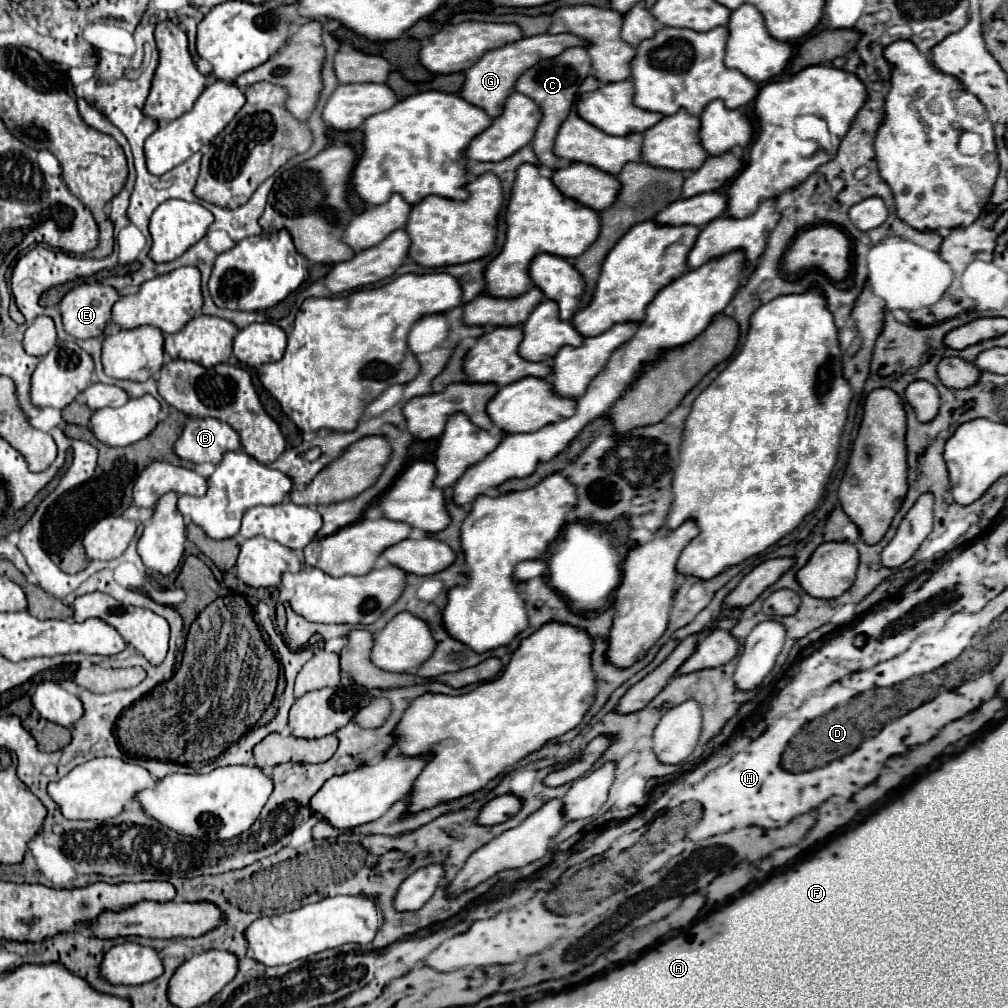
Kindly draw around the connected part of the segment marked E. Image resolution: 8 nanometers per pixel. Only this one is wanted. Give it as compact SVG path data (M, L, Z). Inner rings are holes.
M85 282L61 300L61 316L67 334L79 340L101 336L111 322L113 304L121 294L113 286L99 282Z

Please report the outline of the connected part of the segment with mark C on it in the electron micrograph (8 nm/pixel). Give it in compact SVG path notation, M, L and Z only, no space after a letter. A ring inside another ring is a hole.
M569 48L563 54L559 54L557 58L543 60L519 76L515 90L533 98L539 104L539 108L543 110L543 118L541 118L539 128L535 132L535 138L531 142L541 166L557 170L557 168L563 168L567 164L565 160L561 160L553 154L553 142L557 136L557 128L563 124L565 116L569 114L569 110L577 98L577 90L583 84L583 80L589 76L589 72L591 72L591 64L589 64L587 50L585 48Z

